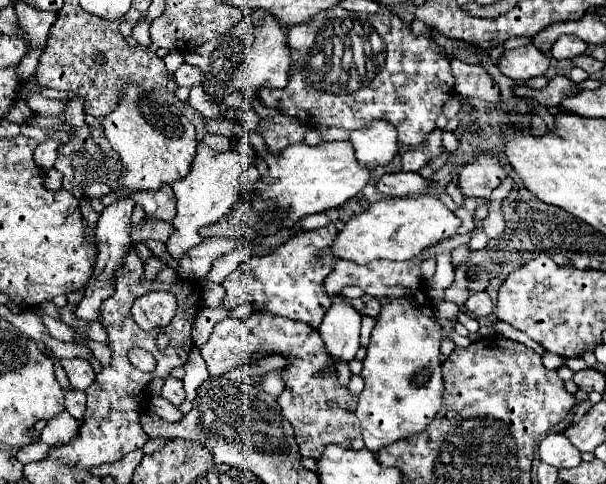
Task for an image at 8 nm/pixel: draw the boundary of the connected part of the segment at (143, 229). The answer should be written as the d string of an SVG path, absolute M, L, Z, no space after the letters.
M152 220L152 222L142 222L138 228L132 228L132 240L134 242L146 242L148 238L164 242L164 238L168 238L170 232L170 224L168 222L160 222L160 220Z

